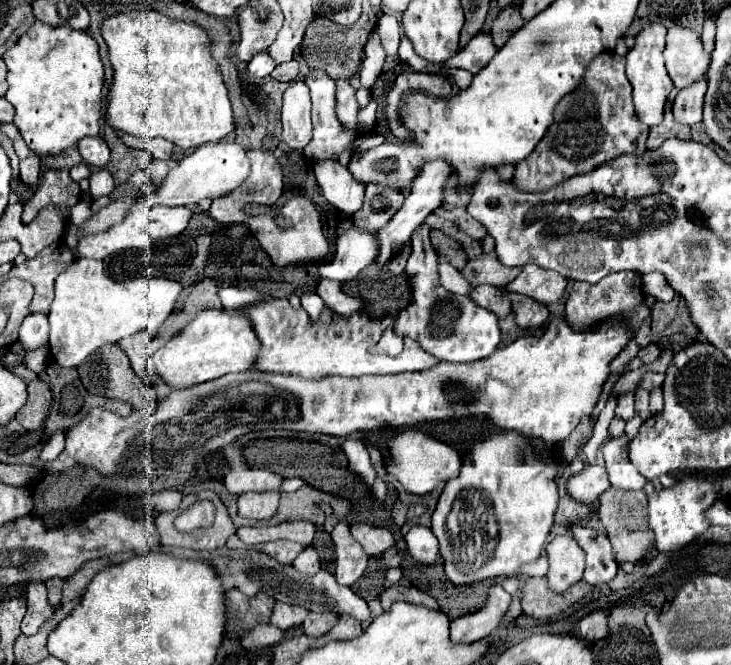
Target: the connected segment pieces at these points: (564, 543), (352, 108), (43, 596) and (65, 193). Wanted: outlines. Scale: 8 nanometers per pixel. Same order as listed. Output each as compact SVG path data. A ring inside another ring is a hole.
M557 536L547 546L549 572L547 580L555 592L565 592L571 584L583 578L585 552L573 536Z
M337 80L337 116L345 126L357 124L357 112L359 104L355 98L355 88L349 84L349 80Z
M31 582L27 586L27 614L23 618L23 634L35 634L45 620L53 616L55 608L47 602L47 590L43 582Z
M47 170L41 178L41 184L33 198L23 206L23 216L21 220L27 224L31 222L37 212L45 206L55 206L59 208L63 220L71 218L71 208L79 202L81 198L81 188L79 184L69 176L69 170Z

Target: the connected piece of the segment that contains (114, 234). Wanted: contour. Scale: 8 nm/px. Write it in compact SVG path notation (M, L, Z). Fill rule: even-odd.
M137 202L137 206L131 208L131 212L125 218L125 222L113 226L111 230L107 230L101 236L87 236L87 238L83 238L77 244L77 248L75 248L75 252L77 252L75 258L95 258L95 260L101 260L101 258L105 258L105 256L109 256L113 252L121 252L121 250L129 250L129 248L145 248L145 246L149 246L149 244L153 244L157 240L181 234L187 228L189 218L191 218L191 210L189 208L149 206L145 202Z

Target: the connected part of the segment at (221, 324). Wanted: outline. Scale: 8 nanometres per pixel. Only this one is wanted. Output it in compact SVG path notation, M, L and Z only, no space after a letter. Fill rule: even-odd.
M209 308L199 312L185 330L175 334L161 350L153 356L153 370L171 386L187 388L193 384L209 382L233 372L251 370L257 362L259 338L253 324L241 312L229 312L225 308Z

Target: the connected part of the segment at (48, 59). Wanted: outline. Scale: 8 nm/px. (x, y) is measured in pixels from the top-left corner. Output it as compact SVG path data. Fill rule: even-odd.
M35 22L21 40L3 54L7 58L7 82L9 90L5 98L15 106L15 126L19 128L25 144L37 156L57 156L67 148L75 146L85 136L99 134L101 120L101 98L103 98L103 62L99 56L97 42L73 28L49 28L47 24Z

